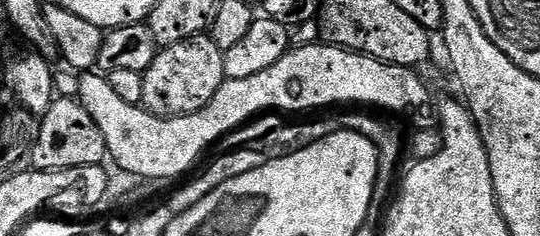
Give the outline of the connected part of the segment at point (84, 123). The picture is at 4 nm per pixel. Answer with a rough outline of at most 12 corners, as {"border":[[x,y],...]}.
{"border":[[57,97],[31,141],[32,168],[100,165],[103,135],[80,100]]}

